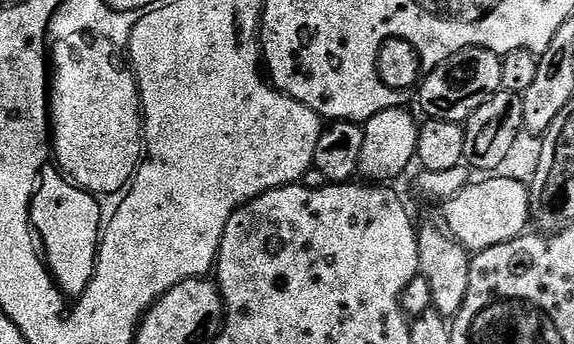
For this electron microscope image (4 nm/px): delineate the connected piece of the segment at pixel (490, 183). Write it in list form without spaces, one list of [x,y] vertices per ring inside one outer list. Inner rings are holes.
[[[503,173],[494,177],[483,177],[480,183],[468,182],[461,193],[442,204],[446,230],[452,239],[468,252],[478,253],[493,245],[518,239],[528,230],[531,218],[531,188],[519,179],[506,179]],[[447,222],[447,223],[446,223]],[[528,223],[528,227],[527,227]]]

